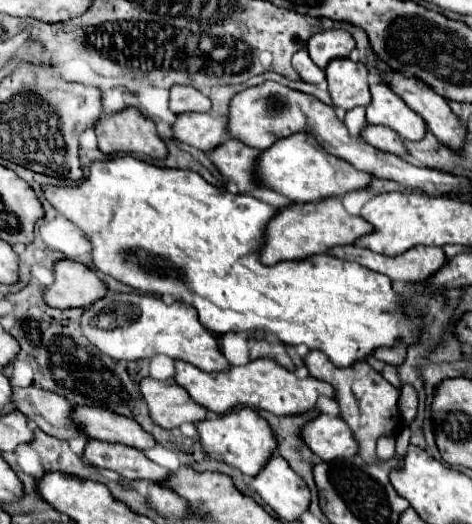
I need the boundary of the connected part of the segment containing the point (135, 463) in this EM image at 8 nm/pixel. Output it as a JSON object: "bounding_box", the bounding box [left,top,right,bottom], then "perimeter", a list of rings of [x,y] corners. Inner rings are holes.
{"bounding_box":[84,440,170,482],"perimeter":[[[88,440],[84,448],[84,460],[100,470],[112,470],[124,480],[152,480],[164,482],[170,470],[150,462],[140,450],[120,444],[120,442],[104,442],[104,440]]]}

